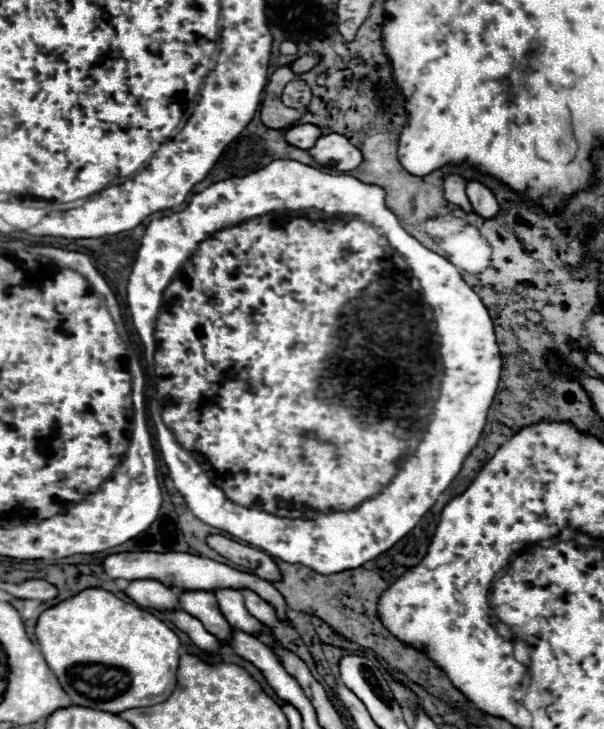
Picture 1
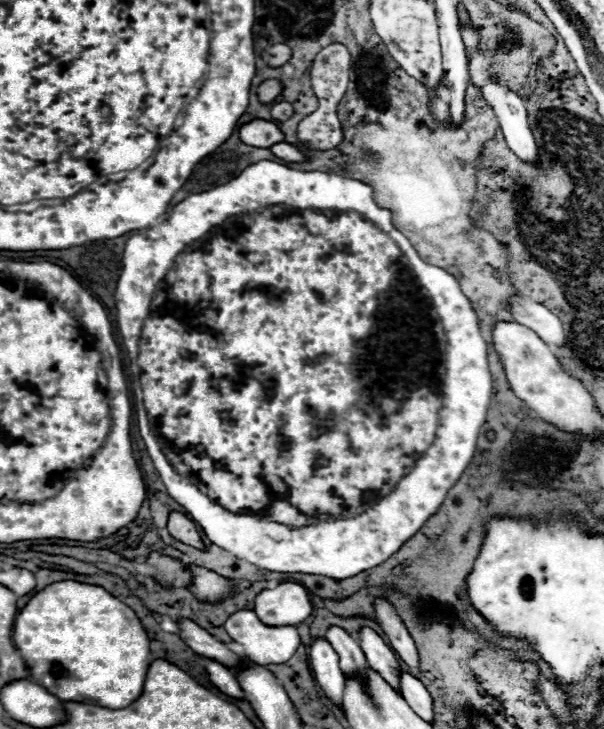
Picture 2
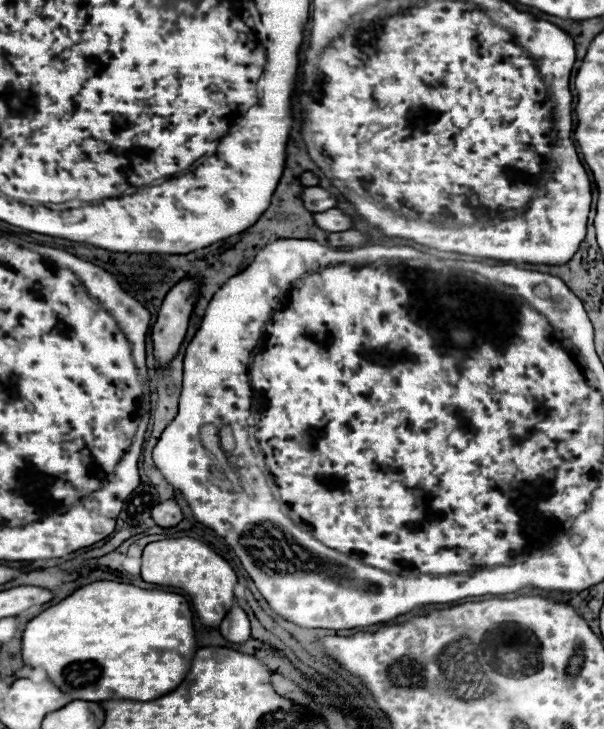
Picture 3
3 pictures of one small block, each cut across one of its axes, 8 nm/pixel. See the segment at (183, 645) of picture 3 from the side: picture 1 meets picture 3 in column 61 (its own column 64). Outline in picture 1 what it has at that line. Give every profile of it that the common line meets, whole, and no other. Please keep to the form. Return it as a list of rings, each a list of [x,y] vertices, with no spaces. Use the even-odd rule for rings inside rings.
[[[88,588],[72,596],[70,600],[44,610],[38,618],[36,638],[40,650],[44,652],[44,658],[48,660],[52,672],[56,672],[62,688],[68,692],[68,696],[72,696],[72,700],[78,706],[106,712],[124,712],[130,708],[154,706],[168,700],[168,696],[174,692],[178,684],[176,670],[180,666],[180,654],[178,654],[180,638],[154,614],[134,604],[126,604],[110,592],[106,594],[94,594],[94,592],[106,592],[106,590]]]

